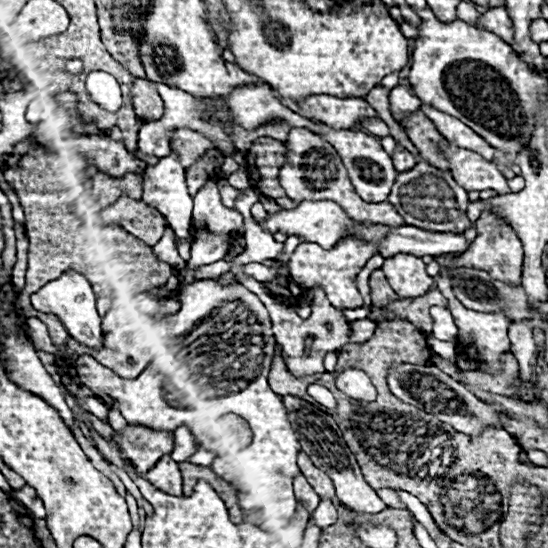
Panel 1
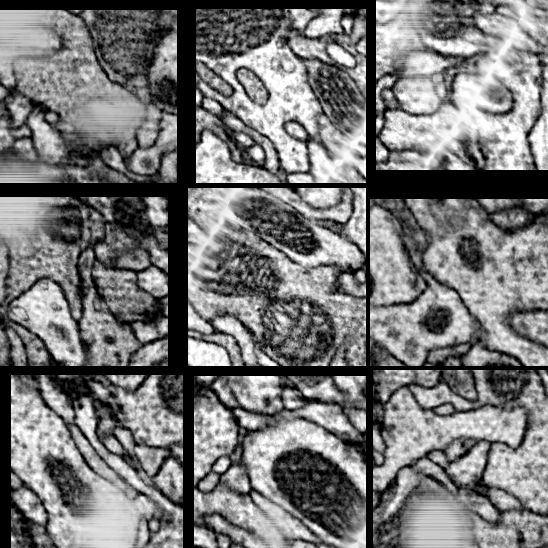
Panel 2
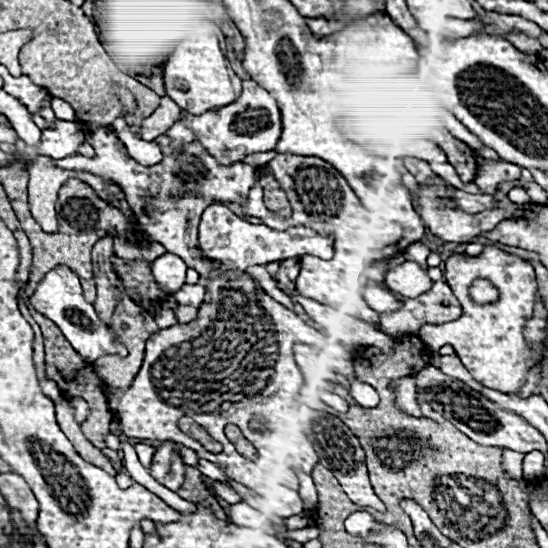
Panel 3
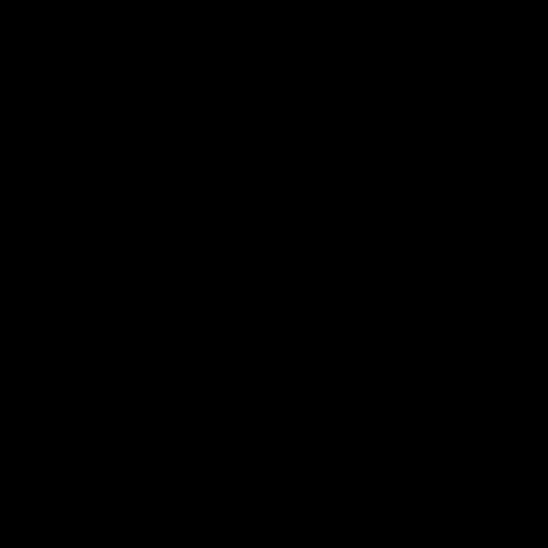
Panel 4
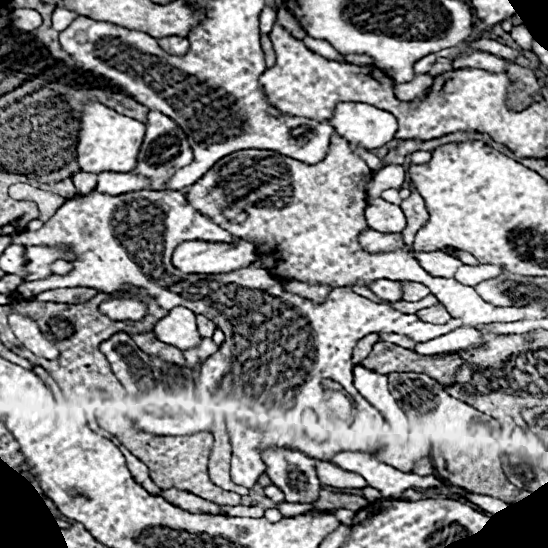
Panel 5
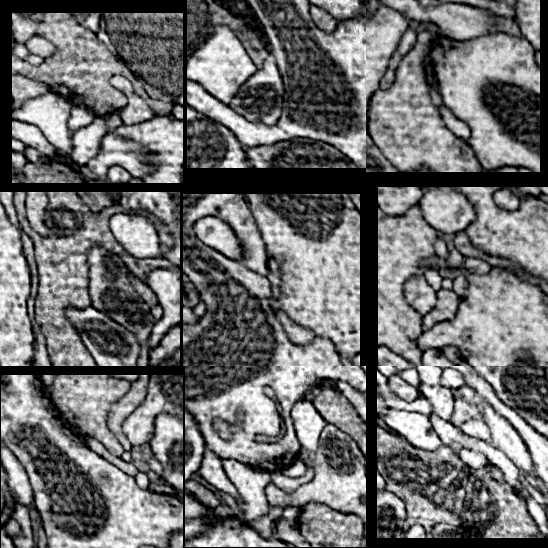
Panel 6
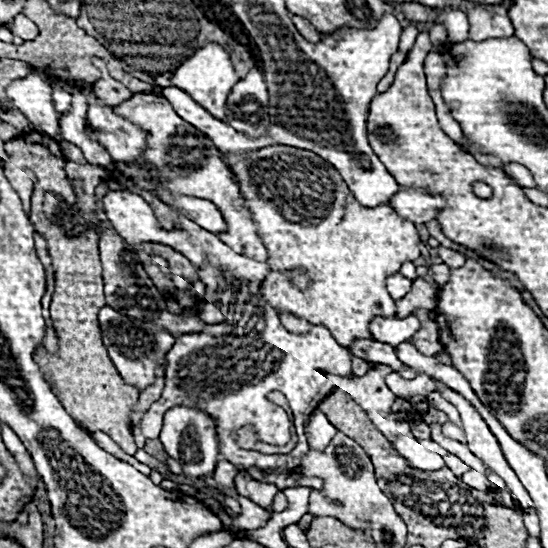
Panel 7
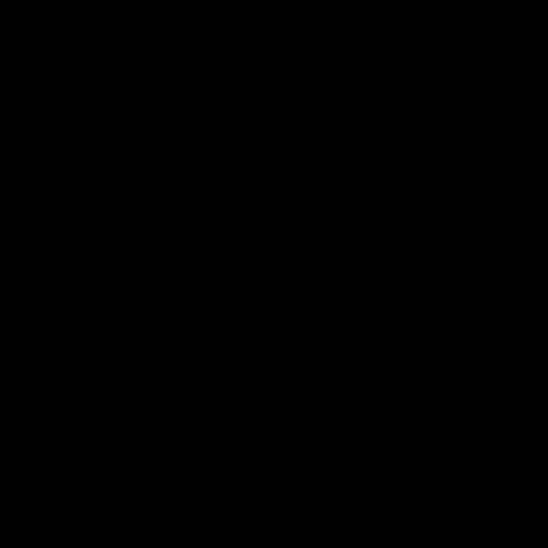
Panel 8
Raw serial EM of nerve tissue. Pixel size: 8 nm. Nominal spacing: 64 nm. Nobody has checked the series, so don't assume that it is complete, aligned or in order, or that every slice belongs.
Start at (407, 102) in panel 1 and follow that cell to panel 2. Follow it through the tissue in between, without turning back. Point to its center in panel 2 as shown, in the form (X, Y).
(236, 480)

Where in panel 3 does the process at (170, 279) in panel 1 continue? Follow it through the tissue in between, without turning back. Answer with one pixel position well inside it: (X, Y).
(138, 277)

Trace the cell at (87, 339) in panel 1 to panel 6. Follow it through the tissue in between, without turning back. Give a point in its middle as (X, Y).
(116, 349)

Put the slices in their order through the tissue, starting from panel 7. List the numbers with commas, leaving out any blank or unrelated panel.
7, 6, 5, 3, 2, 1

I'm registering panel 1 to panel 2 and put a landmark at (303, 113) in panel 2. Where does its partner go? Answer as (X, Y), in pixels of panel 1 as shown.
(289, 456)

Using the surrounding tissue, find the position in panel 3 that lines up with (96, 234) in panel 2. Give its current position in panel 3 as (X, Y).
(113, 220)

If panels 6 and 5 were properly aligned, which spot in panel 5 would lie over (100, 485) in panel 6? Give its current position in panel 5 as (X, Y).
(244, 538)

